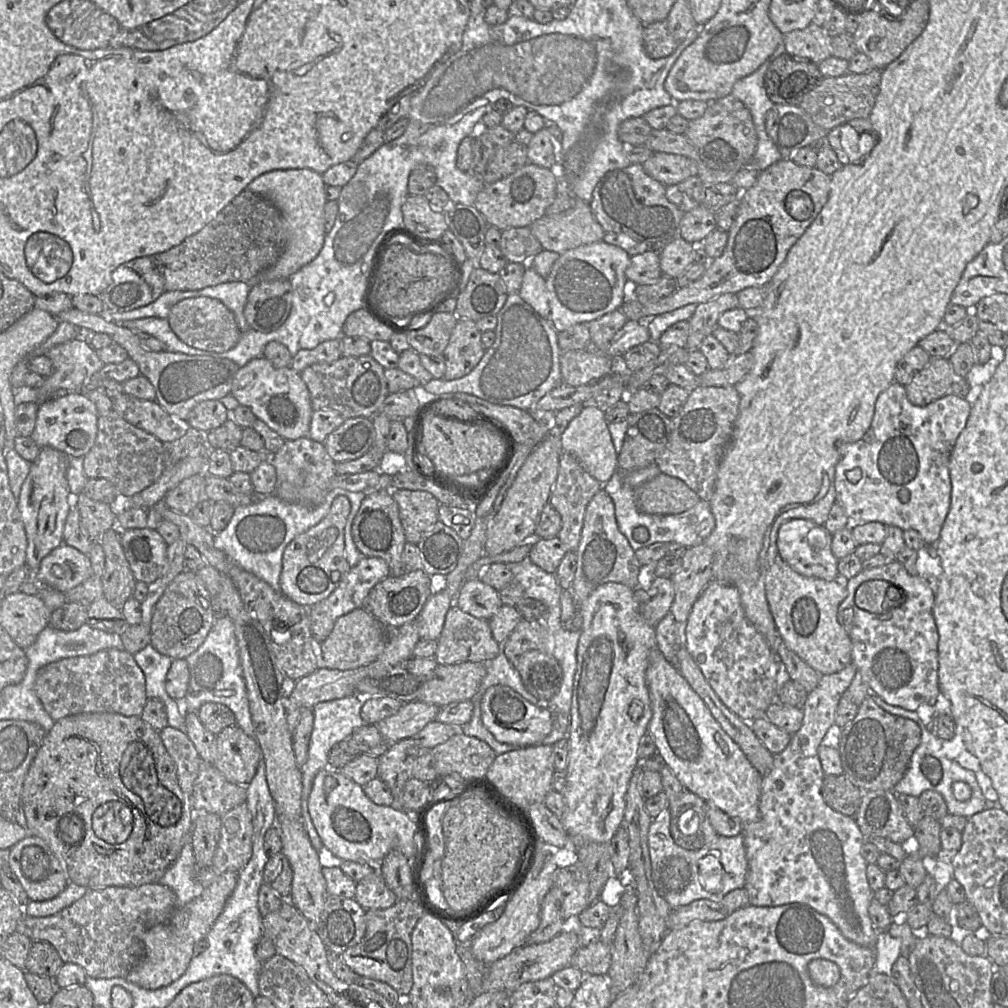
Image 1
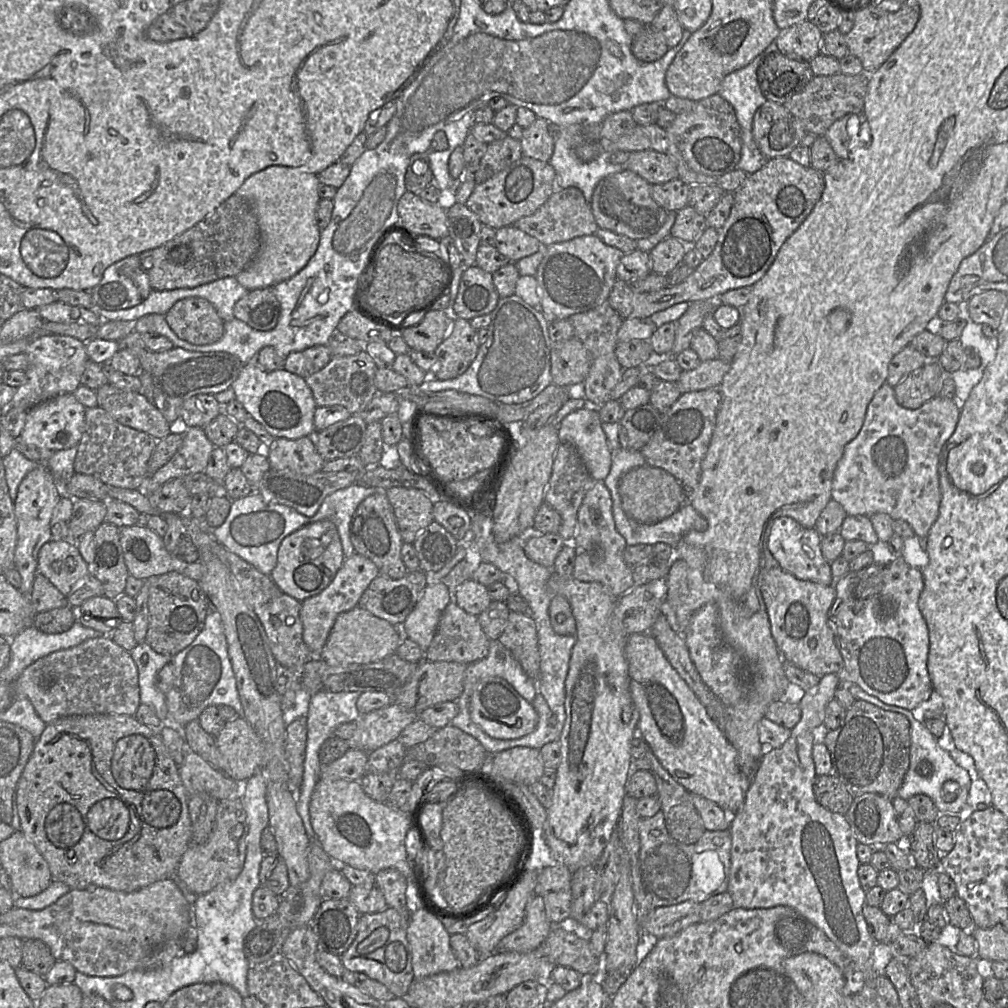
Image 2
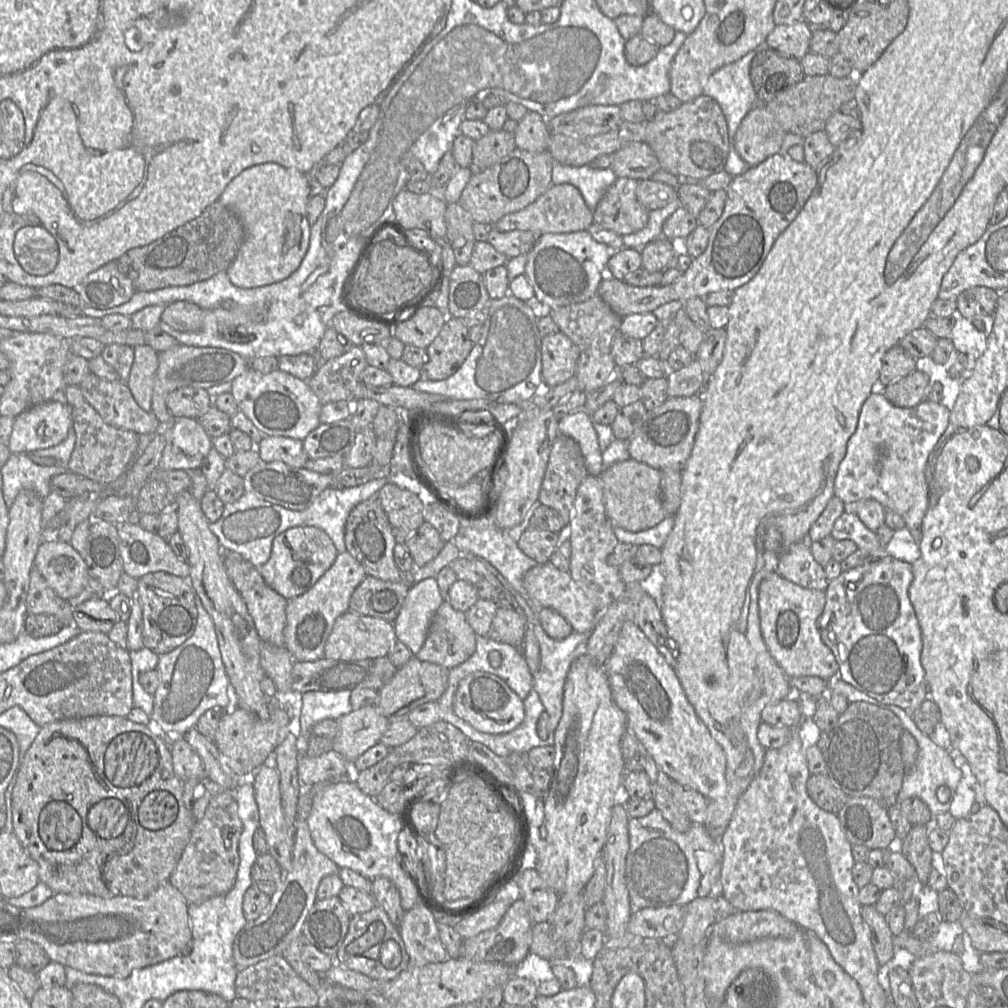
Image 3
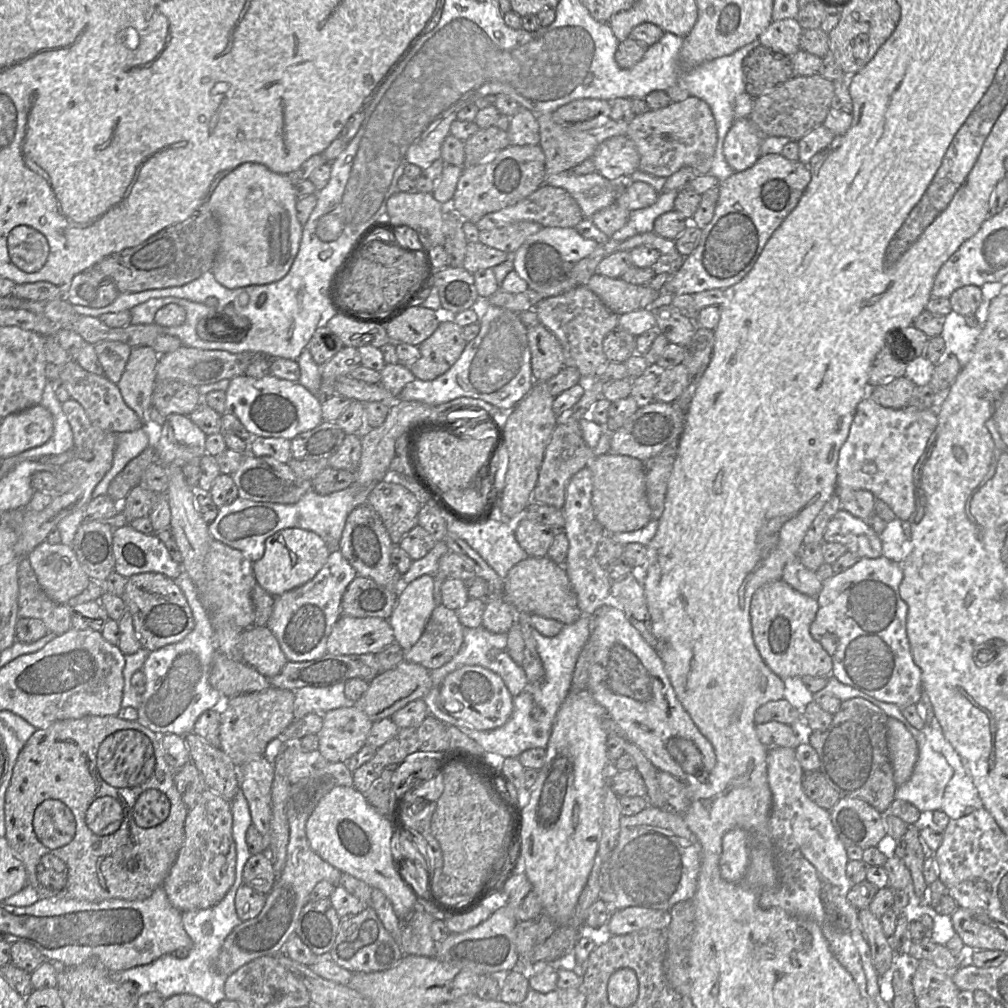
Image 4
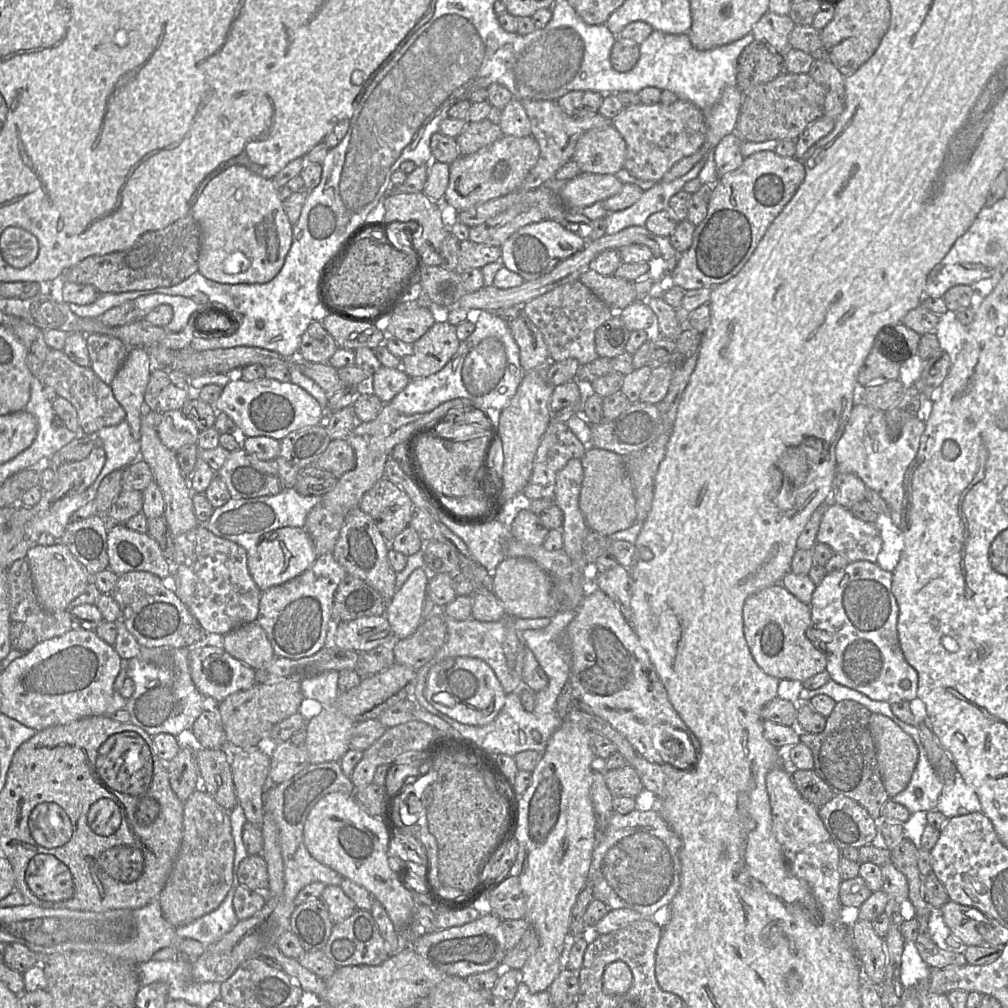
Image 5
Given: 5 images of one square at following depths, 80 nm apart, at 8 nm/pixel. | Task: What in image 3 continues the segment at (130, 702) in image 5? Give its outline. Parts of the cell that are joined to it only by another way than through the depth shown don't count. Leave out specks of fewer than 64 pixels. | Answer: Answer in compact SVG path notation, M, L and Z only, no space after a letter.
M196 594L198 618L193 635L171 652L158 655L156 671L160 683L153 694L151 725L166 736L183 736L195 727L199 718L208 709L221 707L232 710L237 707L236 694L230 684L222 661L215 626Z

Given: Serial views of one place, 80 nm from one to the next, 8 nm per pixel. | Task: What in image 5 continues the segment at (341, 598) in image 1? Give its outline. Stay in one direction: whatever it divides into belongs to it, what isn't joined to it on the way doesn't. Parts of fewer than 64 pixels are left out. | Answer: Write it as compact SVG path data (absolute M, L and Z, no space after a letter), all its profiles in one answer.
M326 553L295 578L262 591L256 622L265 631L276 657L309 657L329 644L334 595L347 576L333 554Z

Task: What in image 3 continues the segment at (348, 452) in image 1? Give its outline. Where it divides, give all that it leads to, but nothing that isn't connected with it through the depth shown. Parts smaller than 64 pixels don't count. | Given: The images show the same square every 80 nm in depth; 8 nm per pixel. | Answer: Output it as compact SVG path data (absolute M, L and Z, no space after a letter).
M349 419L321 423L303 440L305 452L310 460L344 456L352 448L357 431Z

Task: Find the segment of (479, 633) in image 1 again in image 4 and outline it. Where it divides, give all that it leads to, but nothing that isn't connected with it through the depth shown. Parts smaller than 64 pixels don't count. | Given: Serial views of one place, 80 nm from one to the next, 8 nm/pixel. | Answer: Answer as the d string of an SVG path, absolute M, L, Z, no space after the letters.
M443 604L437 605L419 640L410 649L404 650L404 660L419 664L428 670L442 667L450 662L461 649L463 630L464 626L459 621L454 610L445 607Z

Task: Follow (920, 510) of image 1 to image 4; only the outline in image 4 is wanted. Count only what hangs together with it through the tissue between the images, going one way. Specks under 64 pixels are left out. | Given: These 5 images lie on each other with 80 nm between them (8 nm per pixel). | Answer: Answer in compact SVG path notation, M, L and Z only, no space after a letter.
M866 396L857 405L849 435L839 451L837 489L867 490L906 521L915 506L914 467L937 424L937 410L932 408L886 408Z

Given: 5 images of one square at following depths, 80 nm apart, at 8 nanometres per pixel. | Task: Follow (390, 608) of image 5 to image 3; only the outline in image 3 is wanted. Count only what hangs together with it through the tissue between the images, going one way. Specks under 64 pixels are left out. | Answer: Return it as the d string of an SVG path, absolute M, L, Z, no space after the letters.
M426 578L410 586L404 604L393 622L396 638L415 655L423 646L432 617L444 602L435 578Z

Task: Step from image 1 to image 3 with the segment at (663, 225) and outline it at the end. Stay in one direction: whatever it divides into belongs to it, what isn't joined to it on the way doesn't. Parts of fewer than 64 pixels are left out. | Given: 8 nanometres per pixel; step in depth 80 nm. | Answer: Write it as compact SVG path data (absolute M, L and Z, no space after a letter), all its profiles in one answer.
M617 178L593 210L594 224L620 236L643 229L649 211L636 198L638 182L632 178Z

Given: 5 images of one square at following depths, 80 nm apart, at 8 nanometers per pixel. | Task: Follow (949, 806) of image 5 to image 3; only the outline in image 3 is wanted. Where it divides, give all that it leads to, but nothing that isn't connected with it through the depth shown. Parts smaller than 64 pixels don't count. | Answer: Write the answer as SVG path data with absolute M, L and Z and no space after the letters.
M969 764L960 767L962 777L948 811L956 820L977 812L987 804L982 786L968 767Z

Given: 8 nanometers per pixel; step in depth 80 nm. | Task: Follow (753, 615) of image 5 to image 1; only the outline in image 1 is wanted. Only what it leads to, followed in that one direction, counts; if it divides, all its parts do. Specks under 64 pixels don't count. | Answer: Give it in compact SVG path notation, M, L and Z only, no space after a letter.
M778 557L767 570L765 591L777 631L785 645L819 674L842 670L851 662L852 643L838 620L838 609L847 596L845 582L839 577L827 581L794 571Z

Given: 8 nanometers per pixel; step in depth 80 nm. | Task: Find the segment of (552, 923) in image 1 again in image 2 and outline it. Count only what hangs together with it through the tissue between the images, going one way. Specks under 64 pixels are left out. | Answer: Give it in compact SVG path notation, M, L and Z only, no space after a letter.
M534 895L526 905L522 924L501 939L495 952L531 952L547 938L552 926L543 899Z

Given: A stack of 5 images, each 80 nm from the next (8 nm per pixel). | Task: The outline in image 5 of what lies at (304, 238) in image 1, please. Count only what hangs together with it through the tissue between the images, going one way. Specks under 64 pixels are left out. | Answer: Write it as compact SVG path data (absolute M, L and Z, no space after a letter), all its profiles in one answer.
M232 166L212 178L206 186L198 193L191 204L190 215L198 223L201 233L200 250L198 255L198 272L207 279L222 284L262 284L271 281L281 270L286 255L292 244L293 225L283 209L282 199L271 179L263 178L244 166Z

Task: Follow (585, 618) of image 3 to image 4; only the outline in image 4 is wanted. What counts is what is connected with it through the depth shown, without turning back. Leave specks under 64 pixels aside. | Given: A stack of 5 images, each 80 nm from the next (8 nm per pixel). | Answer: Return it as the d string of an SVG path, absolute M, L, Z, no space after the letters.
M529 556L515 564L503 579L503 596L519 612L554 619L564 625L574 623L582 615L564 566L554 563L548 557Z

